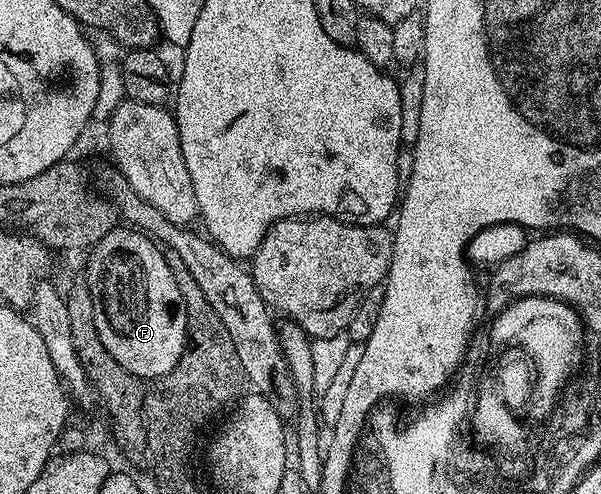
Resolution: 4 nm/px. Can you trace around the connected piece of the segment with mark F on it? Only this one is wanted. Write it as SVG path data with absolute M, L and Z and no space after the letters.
M128 227L112 228L92 247L87 256L87 264L91 268L87 288L93 299L93 324L97 327L98 336L96 339L107 346L119 366L131 370L131 374L140 376L142 381L152 382L172 371L185 353L188 316L184 296L180 293L180 281L173 273L172 266L165 261L166 253L159 247L158 241L136 227Z

